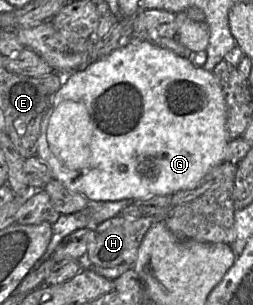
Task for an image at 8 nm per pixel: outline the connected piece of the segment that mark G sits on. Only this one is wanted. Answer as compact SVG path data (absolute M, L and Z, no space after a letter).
M131 40L84 69L64 77L61 87L41 120L37 155L49 164L54 179L60 181L69 192L79 193L88 201L140 200L161 195L172 196L181 190L194 188L211 169L224 162L225 148L230 141L226 122L225 97L213 72L197 67L188 59L147 40Z

